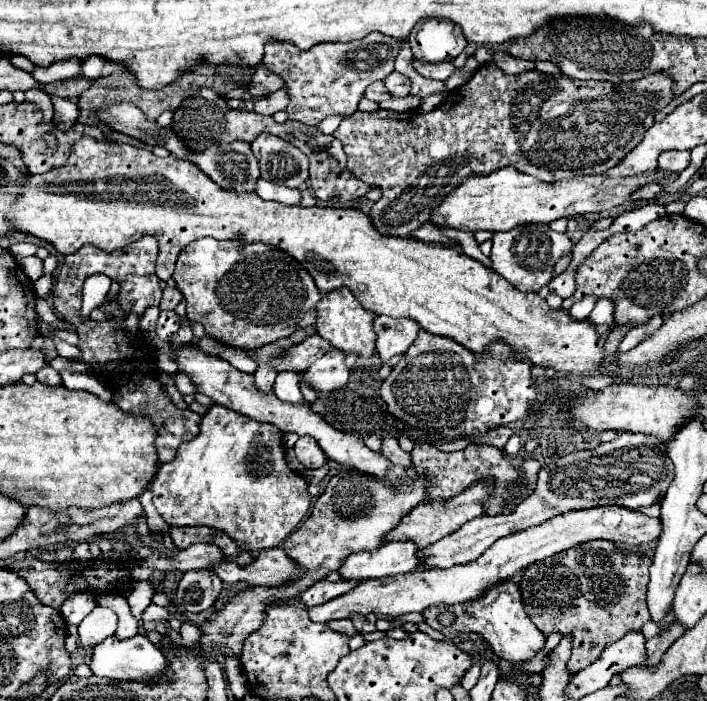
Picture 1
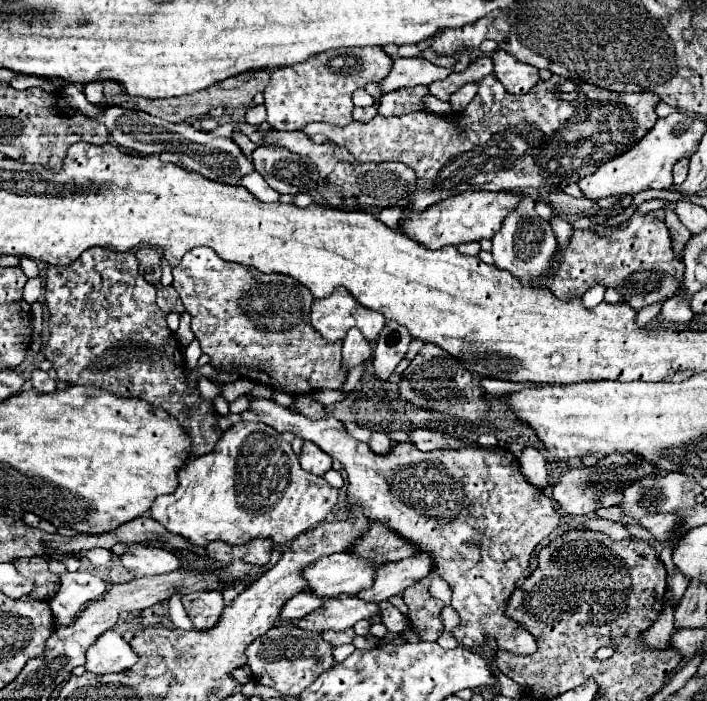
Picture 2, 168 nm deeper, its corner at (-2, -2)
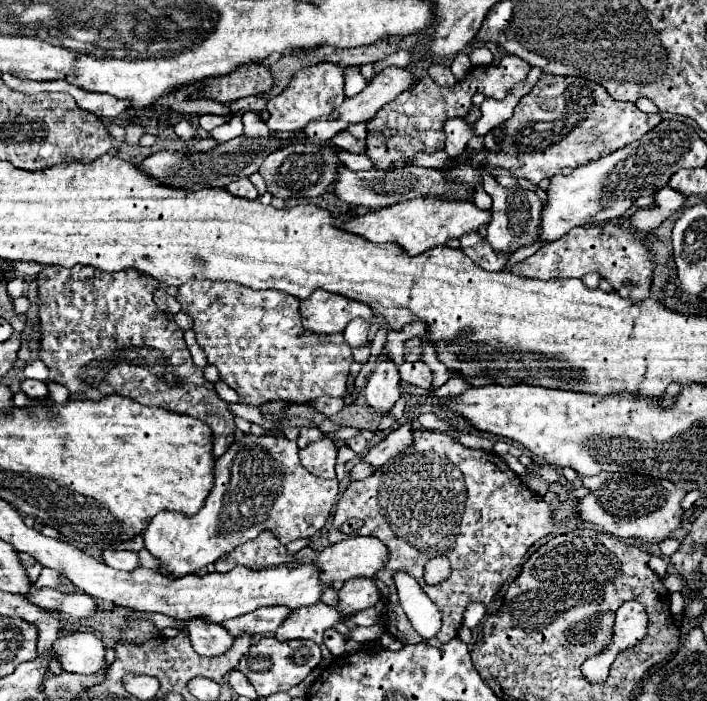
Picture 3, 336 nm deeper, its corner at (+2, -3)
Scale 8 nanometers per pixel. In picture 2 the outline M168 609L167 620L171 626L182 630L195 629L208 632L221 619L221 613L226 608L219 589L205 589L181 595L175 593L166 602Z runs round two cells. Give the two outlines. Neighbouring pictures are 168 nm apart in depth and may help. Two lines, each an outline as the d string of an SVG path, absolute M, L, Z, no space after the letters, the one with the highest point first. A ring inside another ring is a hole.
M205 589L182 595L182 604L188 618L193 623L192 629L208 632L221 619L221 613L226 608L219 589Z
M175 593L173 596L168 598L166 602L168 609L167 620L171 619L171 626L180 627L182 630L192 629L193 623L190 618L188 618L185 607L182 604L182 595L181 593Z

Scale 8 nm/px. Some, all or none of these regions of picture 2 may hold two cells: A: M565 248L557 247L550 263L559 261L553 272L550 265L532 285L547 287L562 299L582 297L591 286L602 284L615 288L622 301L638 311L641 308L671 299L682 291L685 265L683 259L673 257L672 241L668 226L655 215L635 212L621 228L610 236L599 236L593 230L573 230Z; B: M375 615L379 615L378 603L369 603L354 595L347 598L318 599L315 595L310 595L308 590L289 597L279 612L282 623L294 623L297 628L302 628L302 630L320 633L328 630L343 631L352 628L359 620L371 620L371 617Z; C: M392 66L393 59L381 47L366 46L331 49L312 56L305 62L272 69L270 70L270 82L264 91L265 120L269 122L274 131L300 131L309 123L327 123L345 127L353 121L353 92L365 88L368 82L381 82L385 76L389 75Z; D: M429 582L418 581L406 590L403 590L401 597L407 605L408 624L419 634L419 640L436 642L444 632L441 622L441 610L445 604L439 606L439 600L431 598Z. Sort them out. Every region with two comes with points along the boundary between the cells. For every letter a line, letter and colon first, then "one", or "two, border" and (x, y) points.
A: one
B: two, border (325, 599), (319, 607), (303, 615), (294, 623)
C: one
D: one

